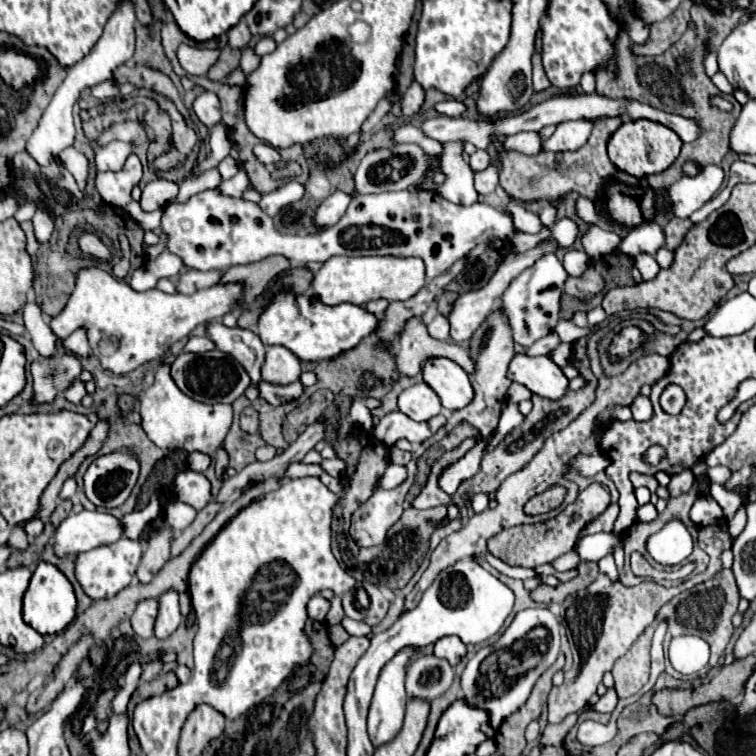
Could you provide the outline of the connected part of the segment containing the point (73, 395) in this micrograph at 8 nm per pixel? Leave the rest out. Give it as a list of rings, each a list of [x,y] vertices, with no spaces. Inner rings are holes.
[[[80,379],[72,381],[70,387],[64,391],[64,397],[70,401],[70,403],[80,403],[80,399],[86,395],[86,389],[84,389],[84,383]]]

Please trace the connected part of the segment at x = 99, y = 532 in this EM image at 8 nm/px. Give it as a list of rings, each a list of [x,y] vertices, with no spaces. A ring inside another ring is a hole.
[[[104,508],[70,513],[54,533],[54,553],[58,557],[80,555],[122,537],[122,525]]]

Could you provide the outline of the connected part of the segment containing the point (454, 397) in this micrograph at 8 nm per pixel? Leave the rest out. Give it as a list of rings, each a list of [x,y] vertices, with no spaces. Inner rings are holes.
[[[438,357],[428,359],[422,367],[424,381],[436,391],[442,401],[442,407],[448,411],[464,409],[464,405],[472,403],[474,389],[470,383],[470,375],[454,361]]]

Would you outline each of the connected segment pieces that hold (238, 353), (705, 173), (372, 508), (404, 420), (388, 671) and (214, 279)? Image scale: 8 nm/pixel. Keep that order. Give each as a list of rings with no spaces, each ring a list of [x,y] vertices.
[[[220,321],[206,323],[206,335],[212,339],[216,349],[232,355],[250,375],[252,387],[258,387],[260,383],[260,367],[264,363],[266,347],[260,341],[260,337],[250,329],[228,329]]]
[[[706,165],[694,177],[676,181],[668,191],[672,199],[672,211],[676,217],[690,217],[696,209],[708,203],[722,187],[724,169],[720,165]]]
[[[402,487],[390,493],[374,493],[366,503],[362,503],[352,515],[350,537],[358,547],[376,547],[384,541],[388,529],[402,517],[404,503]]]
[[[394,411],[380,419],[380,423],[374,427],[374,437],[388,445],[394,445],[398,439],[408,439],[410,443],[424,443],[444,425],[446,425],[444,415],[436,415],[426,423],[416,423],[404,413]]]
[[[414,649],[400,651],[380,673],[368,713],[368,735],[374,747],[392,741],[402,727],[404,707],[408,701],[404,691],[404,671],[412,655]]]
[[[186,271],[182,277],[180,277],[180,283],[178,283],[178,293],[194,293],[198,289],[206,289],[206,287],[212,287],[216,283],[220,283],[222,279],[222,271]]]

